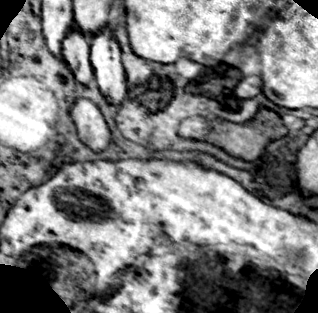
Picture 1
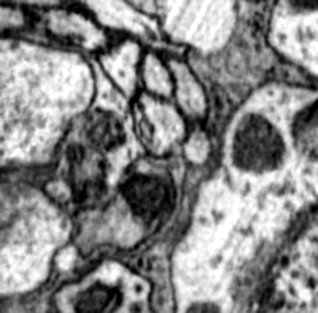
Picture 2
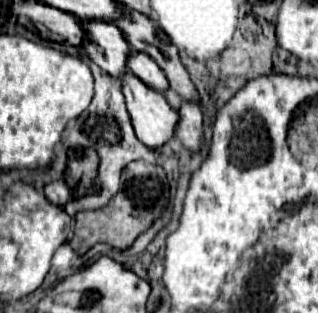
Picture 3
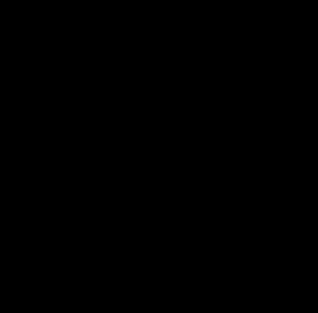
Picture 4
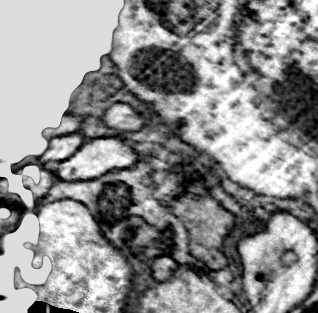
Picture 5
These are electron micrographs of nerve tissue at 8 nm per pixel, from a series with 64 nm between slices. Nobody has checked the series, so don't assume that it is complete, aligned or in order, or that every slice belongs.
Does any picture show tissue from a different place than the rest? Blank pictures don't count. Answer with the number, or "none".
none

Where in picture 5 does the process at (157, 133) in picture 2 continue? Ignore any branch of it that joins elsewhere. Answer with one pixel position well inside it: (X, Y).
(94, 158)

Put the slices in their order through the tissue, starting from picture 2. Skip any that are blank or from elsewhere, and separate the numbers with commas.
2, 3, 5, 1

